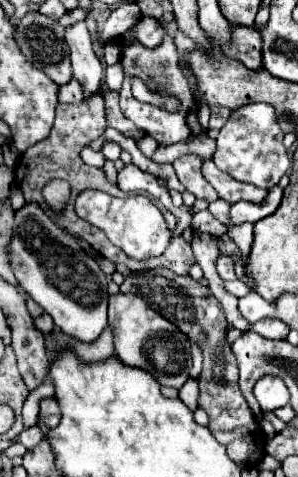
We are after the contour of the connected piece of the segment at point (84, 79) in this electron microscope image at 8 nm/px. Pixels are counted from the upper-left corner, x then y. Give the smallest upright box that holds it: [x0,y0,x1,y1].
[64,22,104,96]

